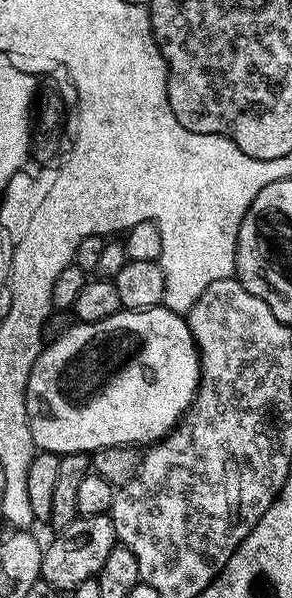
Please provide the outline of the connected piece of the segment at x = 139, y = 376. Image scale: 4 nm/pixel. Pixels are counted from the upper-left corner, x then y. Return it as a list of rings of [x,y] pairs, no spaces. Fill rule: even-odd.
[[[164,306],[140,309],[139,311],[123,309],[117,311],[112,317],[104,317],[104,321],[96,321],[95,323],[75,322],[74,327],[68,329],[68,333],[64,333],[64,337],[43,346],[38,359],[34,362],[34,368],[30,370],[26,386],[26,420],[32,433],[32,441],[38,451],[50,451],[59,457],[93,453],[105,447],[138,447],[143,445],[142,443],[153,445],[174,428],[187,408],[190,407],[194,394],[198,391],[200,375],[198,347],[194,344],[189,322],[181,314],[172,312]]]

